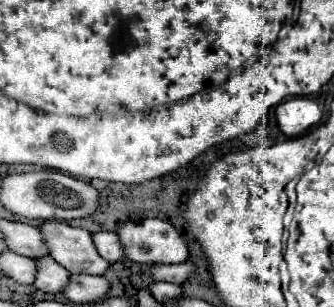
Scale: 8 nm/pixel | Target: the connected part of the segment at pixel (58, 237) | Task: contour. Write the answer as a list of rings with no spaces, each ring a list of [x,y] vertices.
[[[45,222],[41,226],[49,254],[55,262],[67,268],[71,274],[95,274],[107,272],[109,262],[97,252],[93,238],[83,228],[73,228],[65,222]]]

